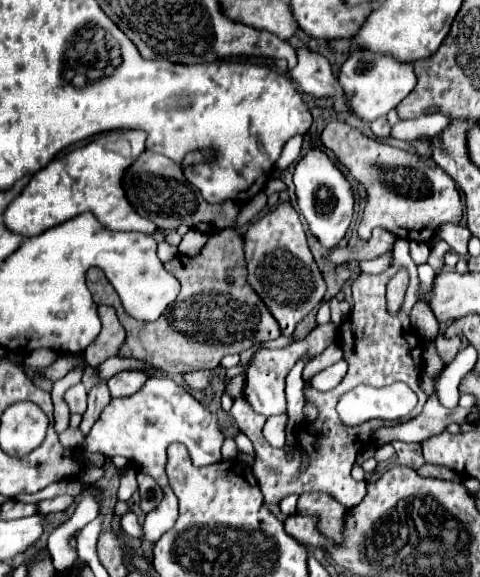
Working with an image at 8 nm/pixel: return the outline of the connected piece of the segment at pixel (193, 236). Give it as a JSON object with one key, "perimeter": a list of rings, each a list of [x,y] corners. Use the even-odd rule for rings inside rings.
{"perimeter":[[[190,229],[190,231],[182,237],[182,243],[178,245],[178,251],[184,253],[184,255],[198,255],[198,251],[206,245],[206,239],[208,239],[206,233],[200,233],[200,231]]]}

